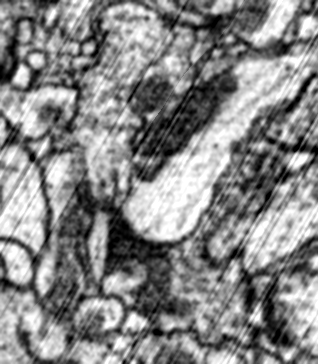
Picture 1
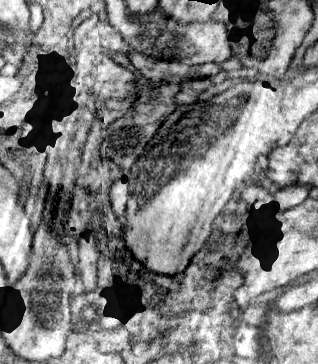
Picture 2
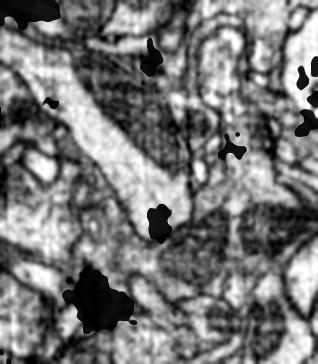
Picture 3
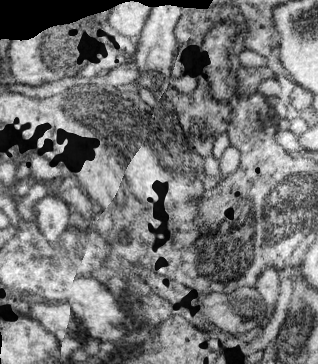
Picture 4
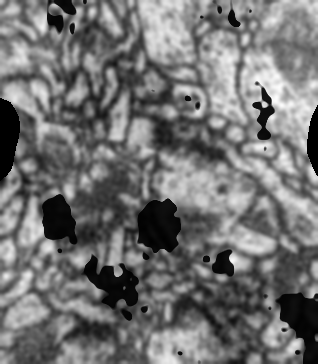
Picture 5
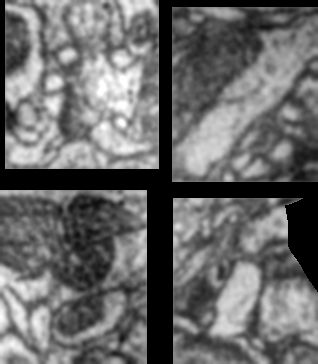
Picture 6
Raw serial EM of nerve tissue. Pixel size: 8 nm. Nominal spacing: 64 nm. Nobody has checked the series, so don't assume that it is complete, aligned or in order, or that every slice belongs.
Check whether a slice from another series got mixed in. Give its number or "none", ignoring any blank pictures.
5

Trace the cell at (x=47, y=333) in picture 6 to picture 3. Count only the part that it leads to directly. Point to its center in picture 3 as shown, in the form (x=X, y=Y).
(x=233, y=292)

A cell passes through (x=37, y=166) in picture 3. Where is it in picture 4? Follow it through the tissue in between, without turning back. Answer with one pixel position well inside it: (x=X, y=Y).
(x=52, y=216)

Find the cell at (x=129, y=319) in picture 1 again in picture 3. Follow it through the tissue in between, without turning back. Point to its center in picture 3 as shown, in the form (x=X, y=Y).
(x=144, y=294)

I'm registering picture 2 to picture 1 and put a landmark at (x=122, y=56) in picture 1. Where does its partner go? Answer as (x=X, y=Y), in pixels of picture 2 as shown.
(x=89, y=74)

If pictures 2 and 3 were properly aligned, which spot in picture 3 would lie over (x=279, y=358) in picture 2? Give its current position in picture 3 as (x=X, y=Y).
(x=32, y=331)

